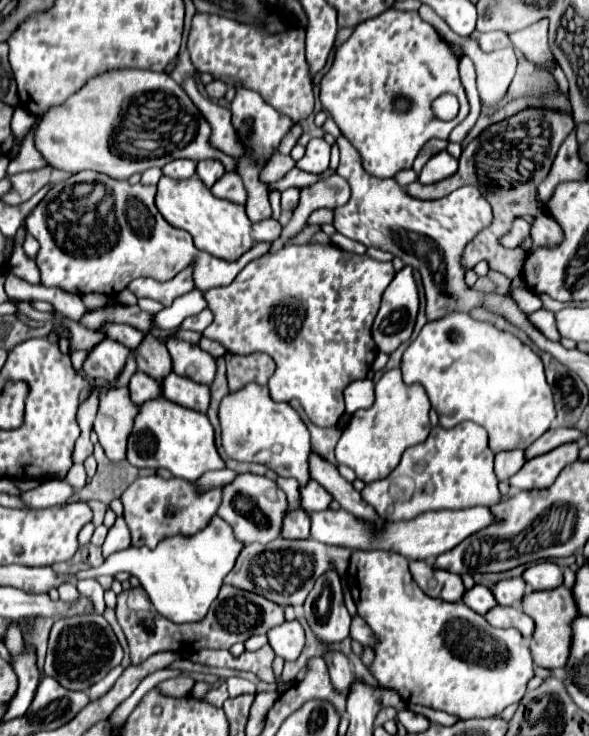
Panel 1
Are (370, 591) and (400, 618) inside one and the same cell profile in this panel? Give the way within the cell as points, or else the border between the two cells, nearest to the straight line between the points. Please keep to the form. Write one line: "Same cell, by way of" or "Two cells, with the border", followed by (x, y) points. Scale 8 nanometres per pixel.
Same cell, by way of (375, 600), (390, 602)

